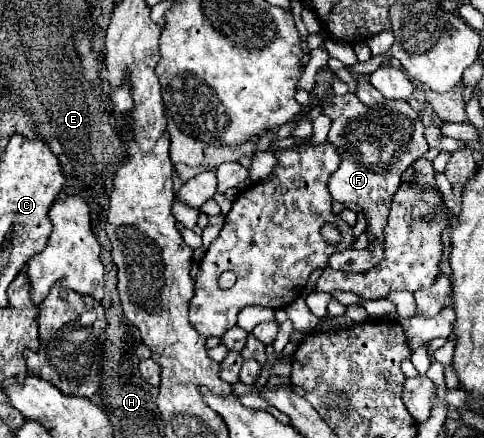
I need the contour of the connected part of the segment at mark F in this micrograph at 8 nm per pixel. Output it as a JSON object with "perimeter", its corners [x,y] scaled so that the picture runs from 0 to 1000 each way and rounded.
{"perimeter":[[[719,210],[669,233],[665,251],[686,269],[678,320],[698,338],[698,347],[707,338],[702,384],[678,411],[686,452],[740,475],[756,498],[760,530],[769,534],[769,562],[752,571],[694,575],[690,589],[680,589],[678,605],[727,626],[760,621],[793,589],[793,516],[810,447],[826,425],[826,397],[884,347],[876,288],[868,265],[835,228],[802,228],[802,237],[785,237],[785,247],[756,247],[756,237],[744,237],[744,228]]]}

